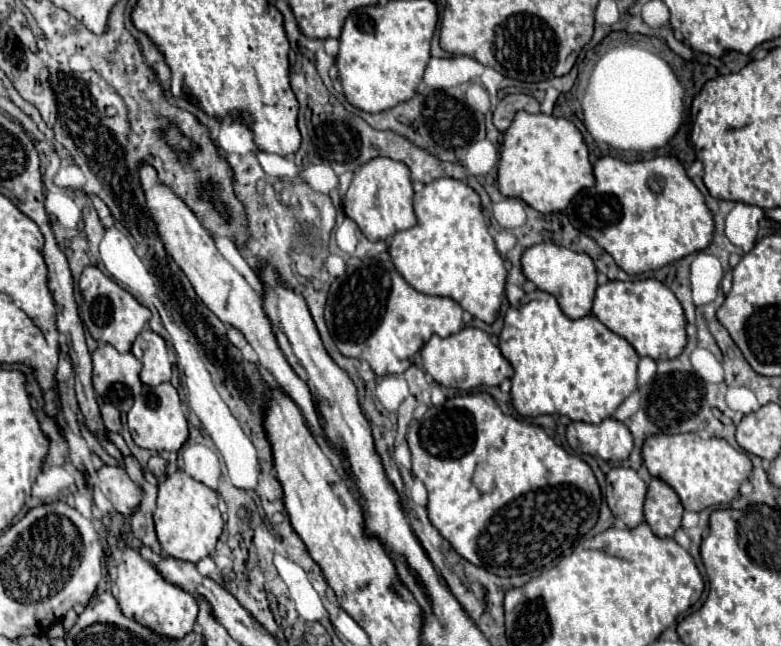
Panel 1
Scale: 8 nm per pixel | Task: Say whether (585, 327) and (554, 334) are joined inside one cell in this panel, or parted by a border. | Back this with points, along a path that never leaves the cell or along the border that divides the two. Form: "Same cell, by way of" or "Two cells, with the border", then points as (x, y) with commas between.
Same cell, by way of (574, 347), (552, 337)

